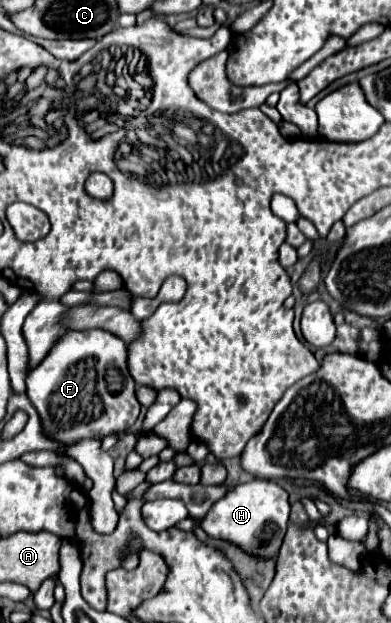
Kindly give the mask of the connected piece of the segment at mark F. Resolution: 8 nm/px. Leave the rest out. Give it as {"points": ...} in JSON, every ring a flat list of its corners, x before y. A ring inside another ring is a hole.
{"points":[[73,330,51,348,47,358,27,376,27,398,41,418,43,434,63,448,83,440,103,440,105,436,121,436,139,416,139,402,135,398,135,382,127,374,127,344,105,330]]}

